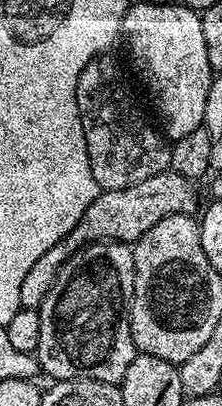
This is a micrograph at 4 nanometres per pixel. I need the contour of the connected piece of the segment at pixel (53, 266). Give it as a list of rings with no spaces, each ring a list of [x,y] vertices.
[[[168,170],[124,189],[100,191],[99,196],[93,198],[89,210],[85,210],[81,222],[77,222],[71,233],[57,242],[57,246],[45,250],[45,254],[41,254],[30,268],[29,274],[25,274],[21,282],[21,308],[38,309],[53,286],[55,273],[84,244],[96,240],[118,240],[120,244],[131,246],[141,238],[141,234],[145,234],[145,230],[149,230],[149,226],[157,226],[161,218],[169,218],[173,214],[195,216],[201,208],[199,192],[195,188],[198,188],[196,181]]]

